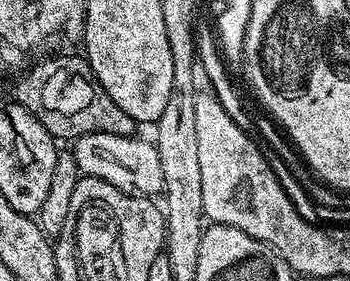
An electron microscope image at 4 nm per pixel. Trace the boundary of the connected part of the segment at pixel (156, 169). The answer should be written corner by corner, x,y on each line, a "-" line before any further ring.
87,134
72,143
71,153
82,175
101,178
122,193
150,197
162,191
163,179
157,150
152,141
145,141
141,136

